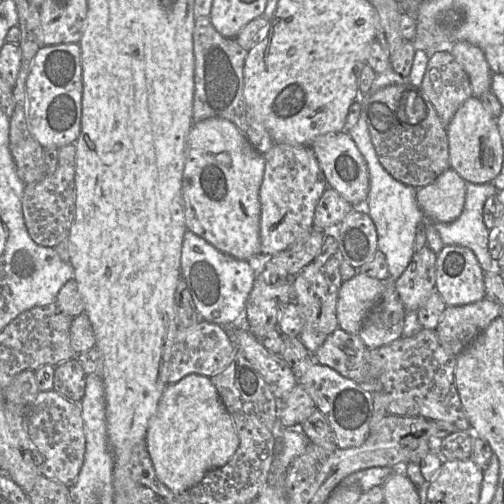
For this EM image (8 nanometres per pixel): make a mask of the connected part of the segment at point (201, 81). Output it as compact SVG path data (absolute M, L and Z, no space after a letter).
M209 16L195 19L193 30L195 61L193 123L220 117L233 122L246 136L248 120L243 95L246 51L235 38L221 35L212 25Z

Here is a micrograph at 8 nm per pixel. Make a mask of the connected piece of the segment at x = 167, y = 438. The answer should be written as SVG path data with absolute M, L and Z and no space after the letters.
M189 374L165 388L151 418L146 446L158 479L173 493L182 493L197 485L212 469L224 466L239 446L233 419L222 402L210 377Z

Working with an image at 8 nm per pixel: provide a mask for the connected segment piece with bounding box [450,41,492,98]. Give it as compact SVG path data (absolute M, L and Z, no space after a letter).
M460 41L450 46L450 53L466 71L473 96L480 98L491 89L492 72L483 49L467 41Z

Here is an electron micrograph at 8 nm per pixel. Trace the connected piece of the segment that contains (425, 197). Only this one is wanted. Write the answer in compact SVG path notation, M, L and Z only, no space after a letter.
M452 168L433 183L416 189L417 205L427 218L451 224L460 217L466 200L466 182Z

